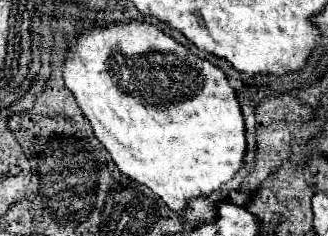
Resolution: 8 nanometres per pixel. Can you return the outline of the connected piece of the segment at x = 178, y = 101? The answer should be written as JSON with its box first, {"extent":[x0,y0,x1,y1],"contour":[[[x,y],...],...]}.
{"extent":[64,22,246,214],"contour":[[[146,22],[110,24],[108,28],[86,24],[86,28],[88,32],[70,46],[64,62],[64,82],[120,172],[134,182],[146,184],[178,214],[186,212],[190,200],[208,198],[210,192],[234,180],[244,166],[246,126],[226,74],[208,60],[194,56],[158,26]]]}

